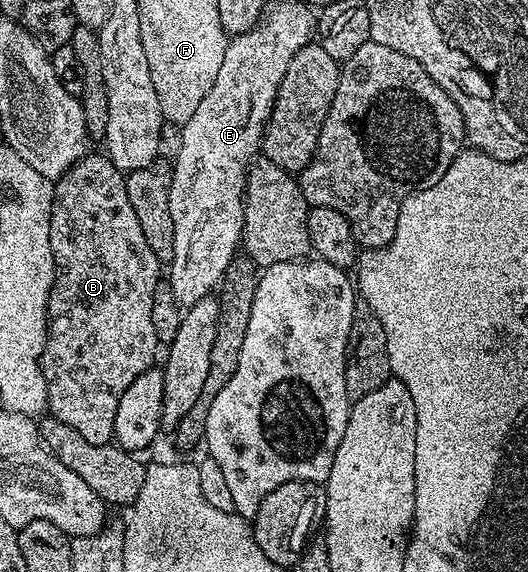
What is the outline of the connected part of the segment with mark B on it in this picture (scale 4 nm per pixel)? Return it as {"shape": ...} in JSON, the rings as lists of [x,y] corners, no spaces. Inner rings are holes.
{"shape":[[[87,154],[79,162],[75,162],[53,184],[53,206],[51,212],[51,248],[53,252],[53,288],[49,295],[49,314],[47,317],[47,337],[45,350],[41,355],[41,369],[47,382],[47,409],[48,415],[55,417],[59,422],[72,426],[91,446],[103,446],[114,443],[115,410],[119,410],[119,398],[123,398],[123,390],[139,378],[149,368],[154,367],[159,349],[159,341],[155,334],[155,325],[151,323],[151,298],[155,294],[155,286],[162,279],[162,261],[151,254],[151,246],[147,246],[147,238],[143,238],[143,230],[139,227],[139,218],[135,218],[135,209],[131,207],[131,198],[127,198],[125,185],[126,173],[120,172],[108,155],[93,156]]]}

